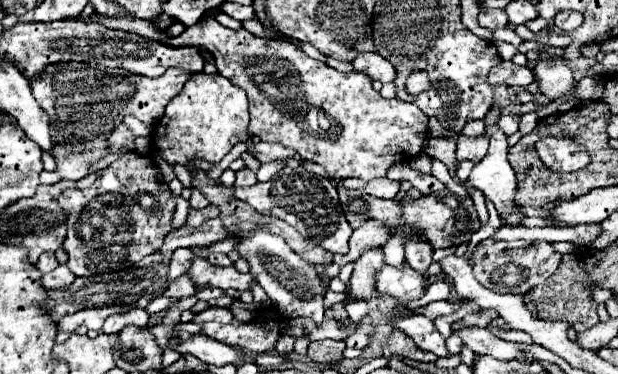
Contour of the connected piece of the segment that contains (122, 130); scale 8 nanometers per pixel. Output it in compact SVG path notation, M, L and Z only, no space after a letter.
M121 123L119 126L112 130L110 138L108 138L108 146L106 150L110 154L124 150L124 151L133 151L135 150L135 136L132 131L128 128L125 123Z

